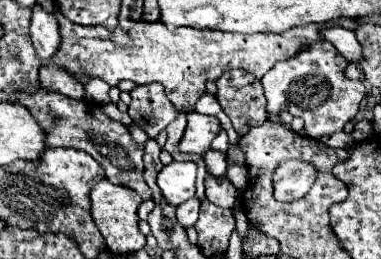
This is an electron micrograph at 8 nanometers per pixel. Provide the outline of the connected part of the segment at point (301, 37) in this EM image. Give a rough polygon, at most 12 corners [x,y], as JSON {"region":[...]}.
{"region":[[61,16],[55,60],[85,82],[161,82],[179,112],[205,84],[355,30],[355,18],[283,34],[139,22],[79,26]]}

